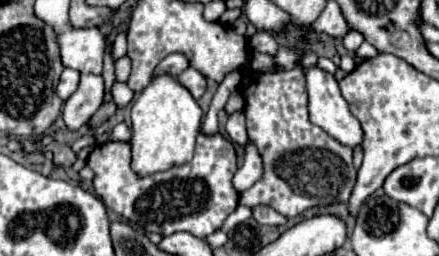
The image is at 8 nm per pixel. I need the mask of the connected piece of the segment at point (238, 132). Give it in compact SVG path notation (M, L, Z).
M238 110L234 114L230 114L228 122L226 122L226 132L230 136L232 142L244 146L246 144L246 118L244 118L244 110Z

